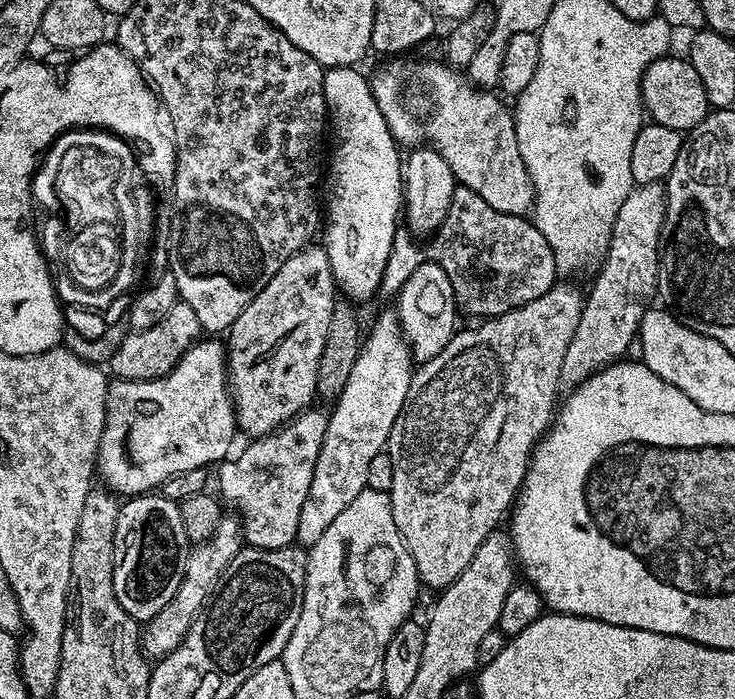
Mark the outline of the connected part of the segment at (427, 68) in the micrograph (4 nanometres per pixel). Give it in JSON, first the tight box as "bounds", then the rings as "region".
{"bounds":[370,58,534,217],"region":[[[412,58],[385,59],[384,65],[370,76],[374,102],[378,102],[378,110],[382,110],[382,118],[386,118],[386,126],[397,145],[433,148],[446,160],[459,187],[474,190],[478,198],[490,202],[490,206],[502,210],[502,214],[527,217],[532,210],[534,190],[530,174],[522,162],[522,153],[518,150],[516,121],[509,105],[507,108],[495,91],[477,87],[463,71],[447,62],[415,64],[408,59]]]}

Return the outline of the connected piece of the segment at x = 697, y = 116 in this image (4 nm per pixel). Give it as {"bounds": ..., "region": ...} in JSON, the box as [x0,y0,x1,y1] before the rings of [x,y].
{"bounds":[640,54,710,134],"region":[[[673,54],[658,57],[645,70],[640,80],[640,96],[644,100],[644,111],[650,117],[651,123],[670,126],[670,130],[681,134],[691,133],[698,122],[708,117],[710,105],[706,98],[706,90],[702,90],[702,78],[687,58],[680,60]]]}

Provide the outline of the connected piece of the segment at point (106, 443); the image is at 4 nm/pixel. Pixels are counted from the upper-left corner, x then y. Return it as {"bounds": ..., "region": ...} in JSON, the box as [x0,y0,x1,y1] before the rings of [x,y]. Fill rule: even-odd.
{"bounds":[95,339,238,498],"region":[[[197,339],[177,362],[176,368],[157,380],[130,381],[116,378],[109,383],[104,433],[96,455],[95,471],[117,497],[131,498],[151,493],[172,476],[195,468],[207,469],[208,464],[215,465],[223,461],[233,451],[232,439],[238,436],[236,406],[228,386],[226,348],[221,341],[219,344],[216,340],[219,339]]]}

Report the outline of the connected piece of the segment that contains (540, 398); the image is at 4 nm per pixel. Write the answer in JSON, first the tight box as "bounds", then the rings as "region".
{"bounds":[386,282,585,590],"region":[[[557,282],[552,285],[542,298],[534,298],[521,308],[515,308],[509,312],[504,312],[500,316],[485,319],[477,328],[468,328],[457,331],[455,336],[440,354],[433,360],[421,363],[412,373],[410,390],[406,394],[406,402],[398,414],[398,422],[390,430],[390,438],[386,449],[386,457],[392,463],[392,508],[394,514],[394,526],[398,526],[398,534],[410,550],[410,558],[414,558],[416,573],[420,575],[420,583],[425,589],[436,588],[443,590],[449,588],[470,566],[470,558],[482,546],[482,542],[492,532],[497,531],[500,519],[509,515],[516,499],[516,493],[520,490],[520,485],[524,483],[524,475],[528,472],[528,464],[532,460],[532,451],[540,443],[540,437],[548,431],[553,419],[554,409],[557,407],[556,392],[560,388],[560,371],[562,370],[562,358],[566,358],[566,346],[570,346],[570,338],[574,338],[574,330],[578,330],[578,318],[582,318],[585,297],[582,292],[572,285],[572,282]]]}

